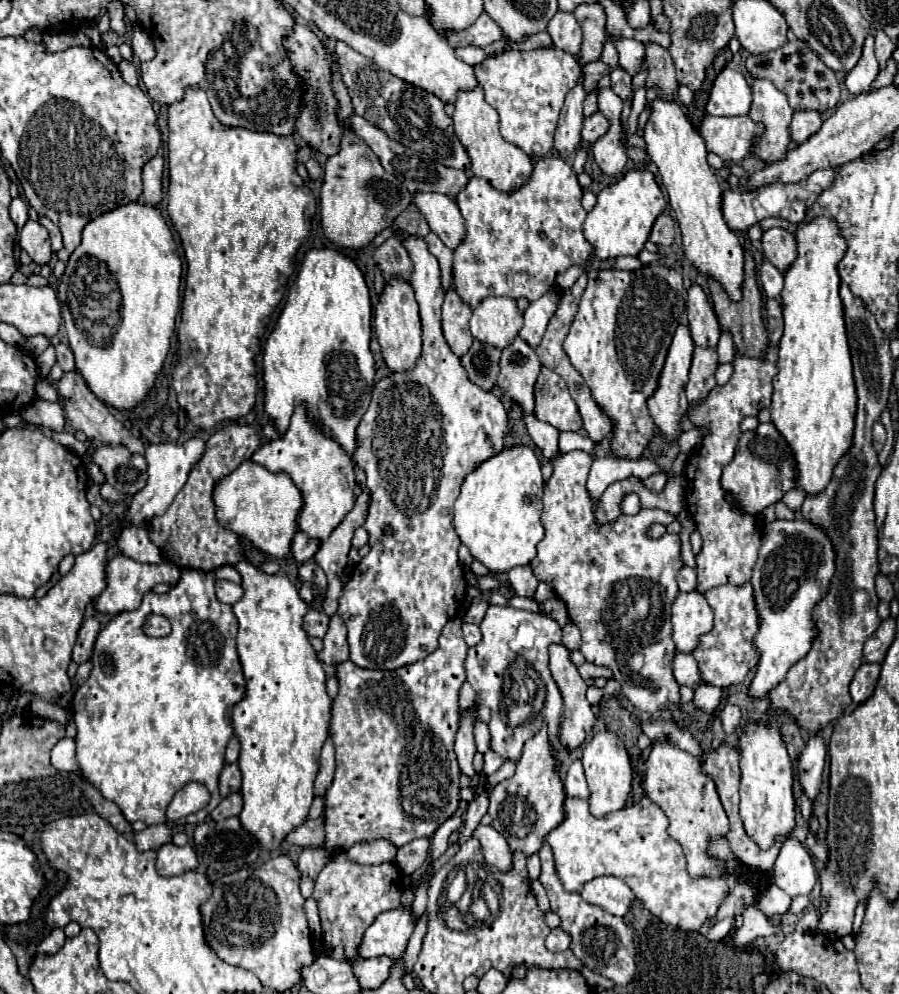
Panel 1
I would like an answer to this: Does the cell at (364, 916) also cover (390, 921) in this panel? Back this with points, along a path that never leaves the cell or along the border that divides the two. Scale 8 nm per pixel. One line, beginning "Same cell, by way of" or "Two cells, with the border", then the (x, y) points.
Two cells, with the border (356, 959), (363, 936), (367, 928), (370, 928), (371, 924), (375, 922), (377, 916), (383, 912), (395, 911), (399, 908)

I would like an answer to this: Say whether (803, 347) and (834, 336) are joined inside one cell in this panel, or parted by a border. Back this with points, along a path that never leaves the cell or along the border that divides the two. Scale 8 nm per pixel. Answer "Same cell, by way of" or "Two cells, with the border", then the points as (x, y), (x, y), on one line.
Same cell, by way of (835, 332)

